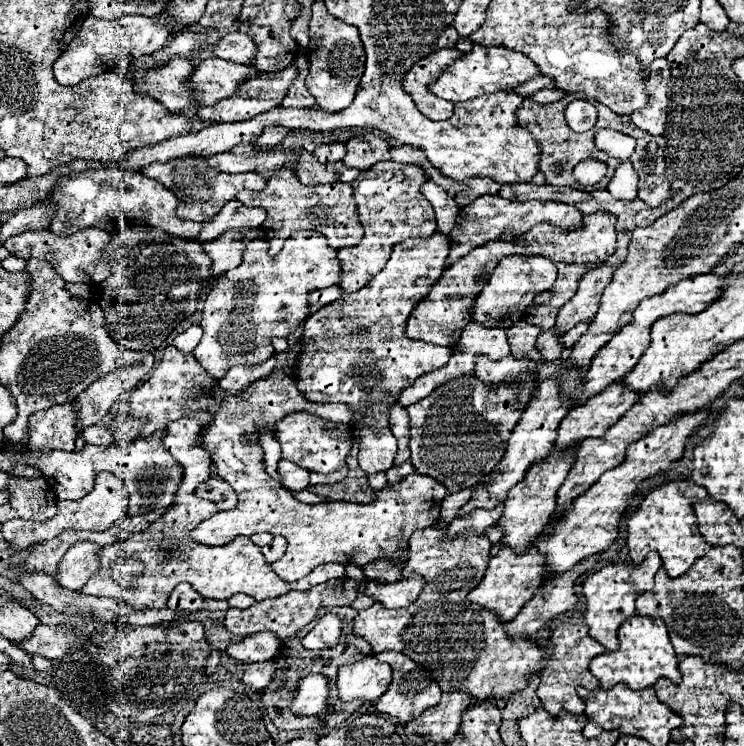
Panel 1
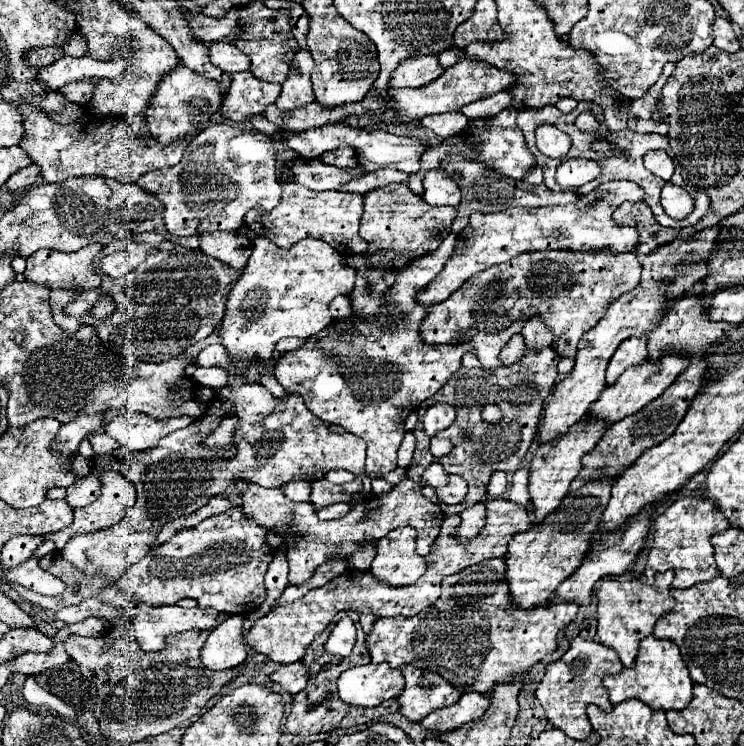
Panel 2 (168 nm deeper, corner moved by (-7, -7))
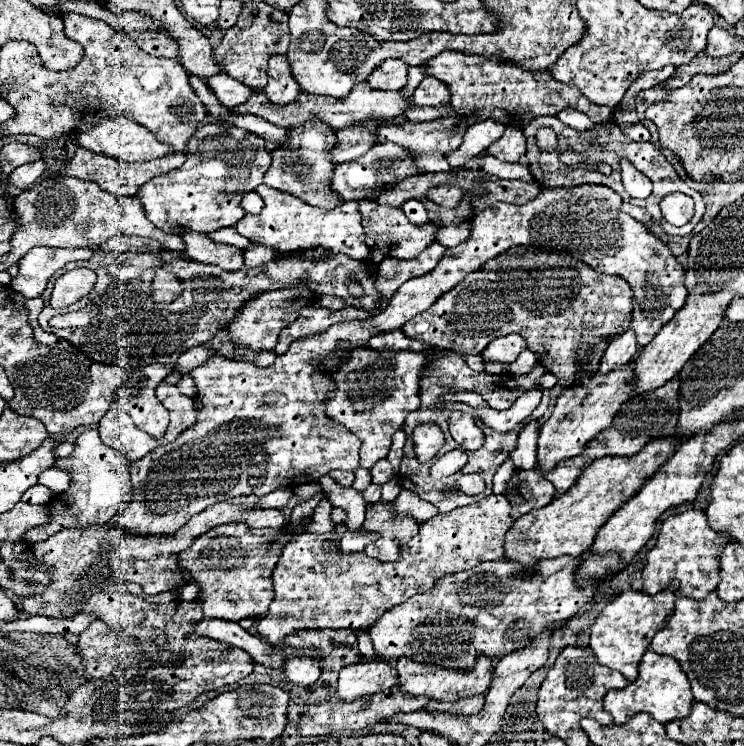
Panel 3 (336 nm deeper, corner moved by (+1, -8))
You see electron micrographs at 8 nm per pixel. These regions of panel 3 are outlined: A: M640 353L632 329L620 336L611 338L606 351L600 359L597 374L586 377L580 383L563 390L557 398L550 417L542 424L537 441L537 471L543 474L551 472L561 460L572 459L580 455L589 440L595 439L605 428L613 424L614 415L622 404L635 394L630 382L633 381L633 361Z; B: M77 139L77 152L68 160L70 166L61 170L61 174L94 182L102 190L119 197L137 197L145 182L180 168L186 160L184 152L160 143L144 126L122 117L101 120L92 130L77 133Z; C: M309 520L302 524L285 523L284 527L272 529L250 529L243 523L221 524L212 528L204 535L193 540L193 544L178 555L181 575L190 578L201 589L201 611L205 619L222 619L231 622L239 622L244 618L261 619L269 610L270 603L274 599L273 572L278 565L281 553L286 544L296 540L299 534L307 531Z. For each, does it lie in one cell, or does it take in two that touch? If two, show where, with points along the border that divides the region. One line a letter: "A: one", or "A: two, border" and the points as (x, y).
A: two, border (631, 364), (612, 368), (606, 373), (597, 372)
B: two, border (79, 147), (82, 146), (95, 153), (104, 153), (124, 163), (147, 161), (177, 151)
C: one

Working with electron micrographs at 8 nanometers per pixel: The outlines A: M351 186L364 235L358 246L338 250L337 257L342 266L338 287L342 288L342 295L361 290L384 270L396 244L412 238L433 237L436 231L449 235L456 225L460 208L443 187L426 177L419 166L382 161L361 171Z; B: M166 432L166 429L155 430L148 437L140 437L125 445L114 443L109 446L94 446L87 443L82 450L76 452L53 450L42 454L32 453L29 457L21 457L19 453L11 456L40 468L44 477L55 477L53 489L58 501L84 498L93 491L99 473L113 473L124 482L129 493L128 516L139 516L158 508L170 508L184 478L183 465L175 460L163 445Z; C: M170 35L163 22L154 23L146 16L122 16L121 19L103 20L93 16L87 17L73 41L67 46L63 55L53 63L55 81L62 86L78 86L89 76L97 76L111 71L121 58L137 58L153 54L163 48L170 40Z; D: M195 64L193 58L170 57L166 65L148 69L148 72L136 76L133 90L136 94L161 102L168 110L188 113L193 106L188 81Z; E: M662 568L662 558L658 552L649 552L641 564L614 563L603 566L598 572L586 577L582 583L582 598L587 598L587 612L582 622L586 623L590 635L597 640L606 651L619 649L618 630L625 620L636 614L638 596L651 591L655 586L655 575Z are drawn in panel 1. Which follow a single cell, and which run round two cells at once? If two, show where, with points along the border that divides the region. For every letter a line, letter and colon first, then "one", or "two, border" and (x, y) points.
A: two, border (426, 177), (420, 185), (419, 191), (433, 208), (437, 230)
B: one
C: one
D: one
E: one

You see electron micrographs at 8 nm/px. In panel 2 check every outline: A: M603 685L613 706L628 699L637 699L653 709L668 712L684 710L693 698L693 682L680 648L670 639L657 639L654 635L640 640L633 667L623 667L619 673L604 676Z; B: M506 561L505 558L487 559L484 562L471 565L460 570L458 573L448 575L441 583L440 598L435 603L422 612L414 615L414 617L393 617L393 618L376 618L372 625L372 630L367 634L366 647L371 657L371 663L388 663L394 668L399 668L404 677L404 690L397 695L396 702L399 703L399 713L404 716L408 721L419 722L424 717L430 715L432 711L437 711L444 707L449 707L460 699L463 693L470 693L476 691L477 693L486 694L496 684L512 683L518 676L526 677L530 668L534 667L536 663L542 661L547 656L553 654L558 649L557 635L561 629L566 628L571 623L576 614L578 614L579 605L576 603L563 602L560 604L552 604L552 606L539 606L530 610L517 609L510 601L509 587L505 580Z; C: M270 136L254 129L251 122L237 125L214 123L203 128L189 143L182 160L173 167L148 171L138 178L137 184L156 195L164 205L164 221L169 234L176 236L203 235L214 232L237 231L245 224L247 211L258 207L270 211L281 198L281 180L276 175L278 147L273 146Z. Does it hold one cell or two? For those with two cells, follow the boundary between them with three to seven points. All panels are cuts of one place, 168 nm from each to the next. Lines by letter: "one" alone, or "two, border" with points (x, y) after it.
A: one
B: two, border (399, 668), (404, 663), (411, 663), (414, 666), (431, 670), (445, 678), (462, 693)
C: one

